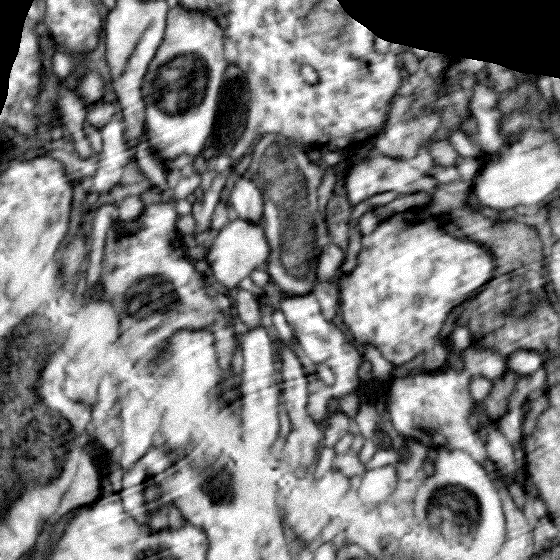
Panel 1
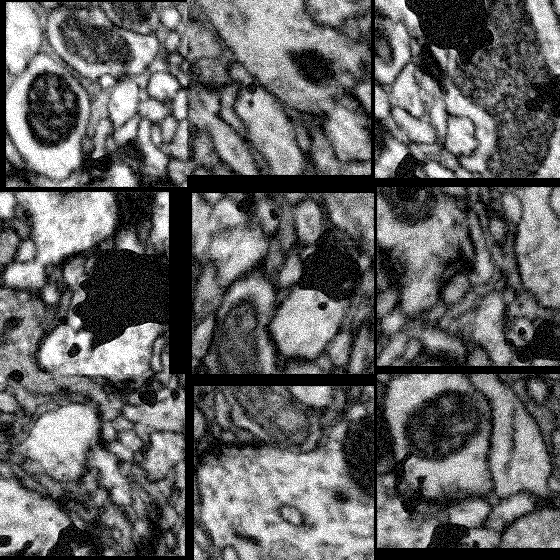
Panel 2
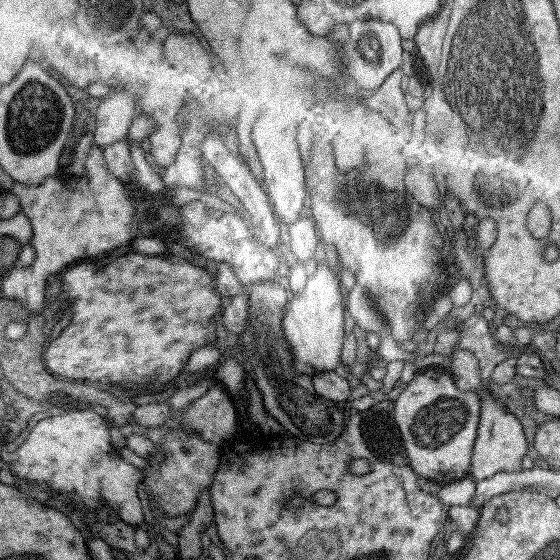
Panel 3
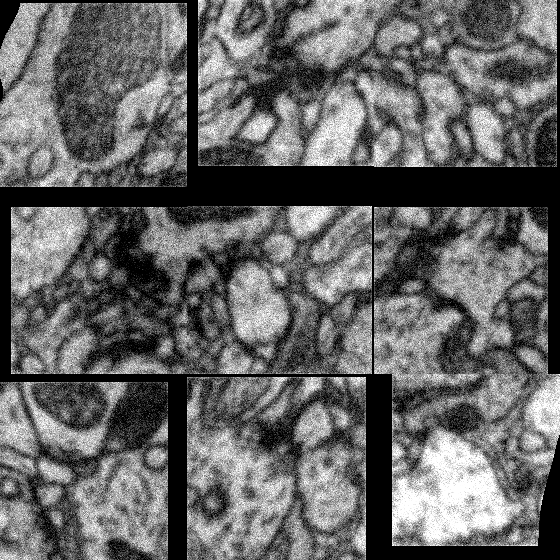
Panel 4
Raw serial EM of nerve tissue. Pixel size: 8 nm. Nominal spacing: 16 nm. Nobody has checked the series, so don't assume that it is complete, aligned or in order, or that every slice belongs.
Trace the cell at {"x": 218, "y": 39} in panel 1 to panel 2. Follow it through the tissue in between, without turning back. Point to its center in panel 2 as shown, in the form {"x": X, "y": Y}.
{"x": 442, "y": 426}

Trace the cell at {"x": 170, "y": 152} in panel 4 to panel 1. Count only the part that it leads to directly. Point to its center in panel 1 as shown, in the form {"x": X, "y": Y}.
{"x": 91, "y": 315}

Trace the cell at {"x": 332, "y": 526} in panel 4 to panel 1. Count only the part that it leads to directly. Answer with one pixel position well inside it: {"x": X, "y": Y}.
{"x": 403, "y": 136}

